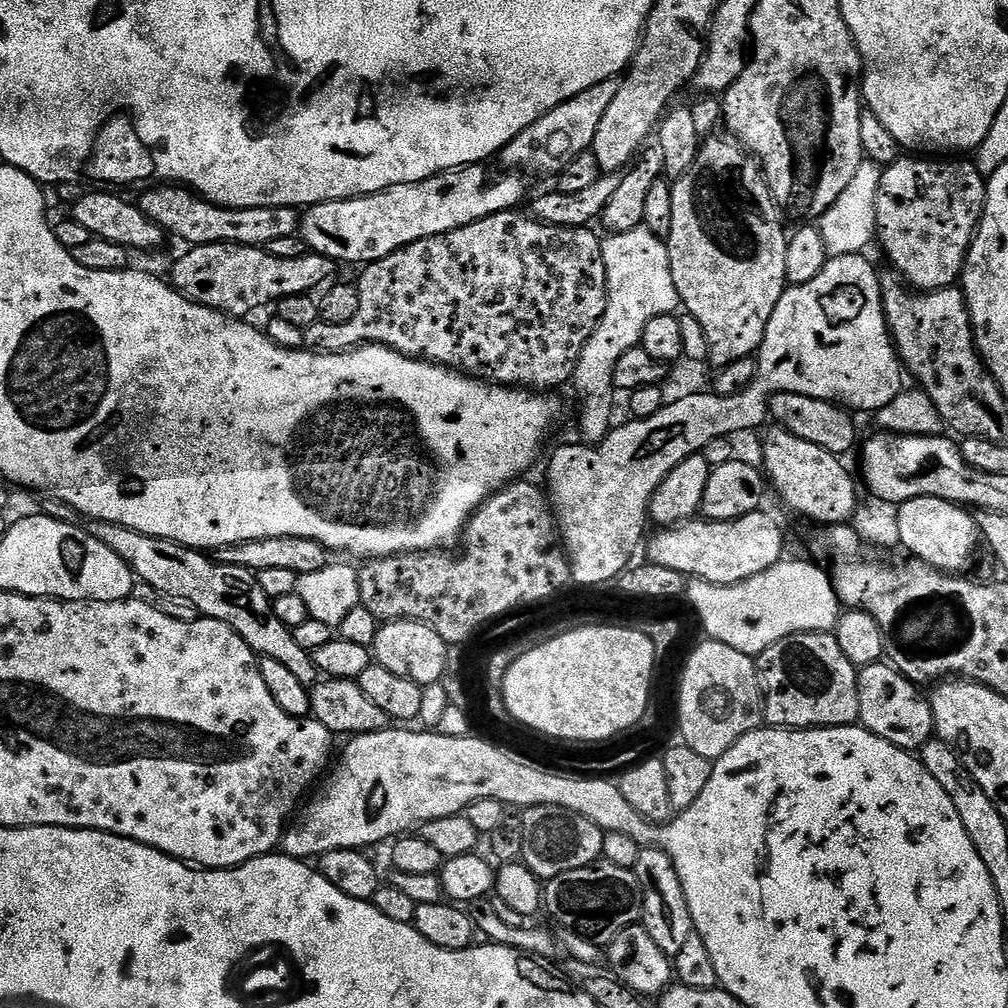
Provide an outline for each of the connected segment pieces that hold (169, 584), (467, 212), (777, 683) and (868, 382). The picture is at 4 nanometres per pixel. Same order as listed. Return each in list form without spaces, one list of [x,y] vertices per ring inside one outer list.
[[[93,520],[87,525],[88,533],[100,542],[106,542],[110,550],[132,565],[137,577],[144,580],[156,592],[164,596],[173,596],[176,600],[185,600],[197,608],[201,617],[217,620],[230,626],[252,647],[260,658],[274,658],[274,662],[282,662],[287,666],[298,682],[309,686],[317,683],[318,673],[312,653],[303,648],[295,640],[293,629],[278,622],[278,614],[274,614],[272,597],[262,590],[257,573],[249,568],[222,564],[219,559],[210,557],[198,548],[187,548],[173,540],[154,538],[146,534],[138,534],[129,528],[123,528],[110,522]]]
[[[467,164],[465,168],[440,172],[422,182],[387,188],[385,192],[311,205],[303,213],[299,235],[304,237],[311,251],[341,265],[367,266],[422,238],[434,238],[487,216],[513,211],[524,196],[525,177],[504,174],[508,176],[488,180],[486,169],[484,164]]]
[[[799,632],[793,636],[782,638],[782,642],[774,642],[766,651],[761,652],[756,660],[756,671],[760,677],[760,687],[764,698],[764,718],[773,729],[776,730],[833,730],[836,728],[847,728],[855,725],[860,719],[858,710],[858,678],[857,667],[846,658],[842,652],[842,646],[838,646],[835,635],[832,632]]]
[[[864,254],[833,256],[826,266],[822,266],[822,274],[818,274],[818,278],[785,288],[778,306],[774,306],[774,314],[770,314],[758,353],[759,379],[764,379],[773,393],[806,394],[810,398],[838,404],[853,413],[872,414],[879,413],[880,409],[900,396],[905,387],[906,372],[884,317],[881,273],[876,273],[875,266],[866,257]]]

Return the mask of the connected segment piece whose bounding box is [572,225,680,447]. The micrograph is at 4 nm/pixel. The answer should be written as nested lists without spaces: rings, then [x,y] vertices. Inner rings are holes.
[[[640,225],[634,230],[611,233],[601,239],[601,244],[606,263],[607,306],[579,355],[572,379],[572,386],[582,400],[578,438],[588,447],[600,445],[614,426],[614,369],[619,359],[639,345],[649,320],[673,315],[680,306],[680,295],[670,272],[667,243],[658,239],[649,228]]]

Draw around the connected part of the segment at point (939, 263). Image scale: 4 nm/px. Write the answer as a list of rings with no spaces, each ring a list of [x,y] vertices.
[[[904,154],[887,165],[878,186],[876,203],[876,230],[878,244],[884,247],[888,260],[901,280],[917,292],[935,292],[938,288],[951,288],[961,279],[968,248],[984,216],[986,180],[968,158],[921,158]]]

